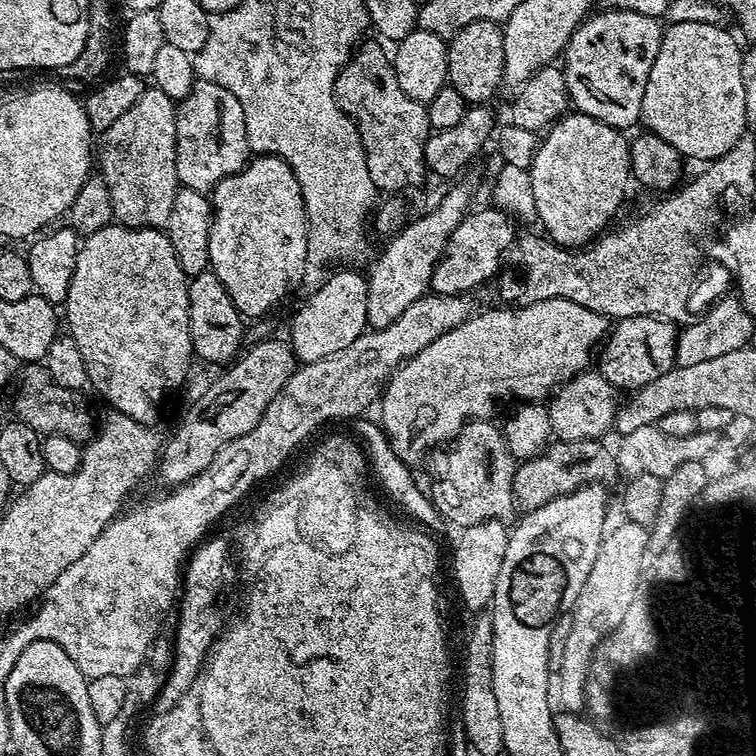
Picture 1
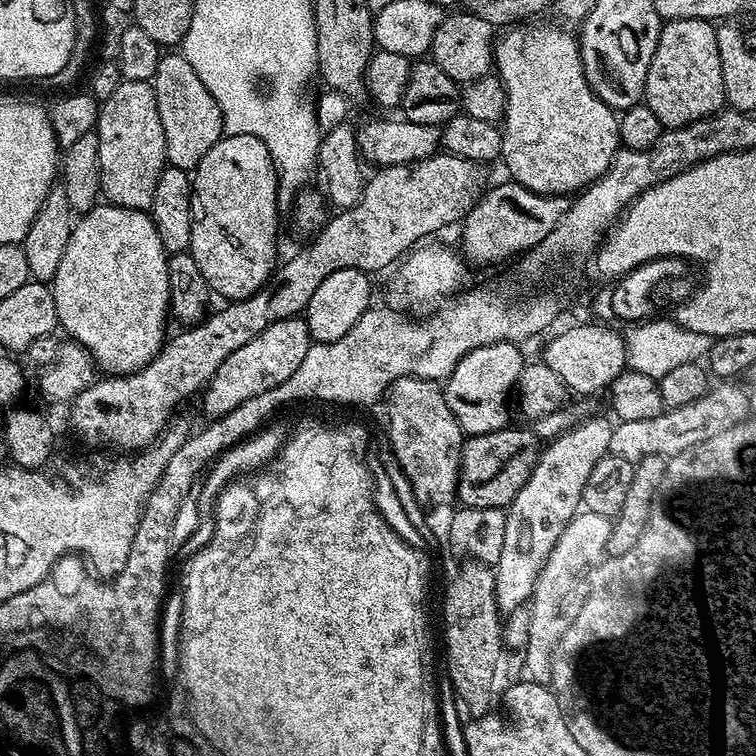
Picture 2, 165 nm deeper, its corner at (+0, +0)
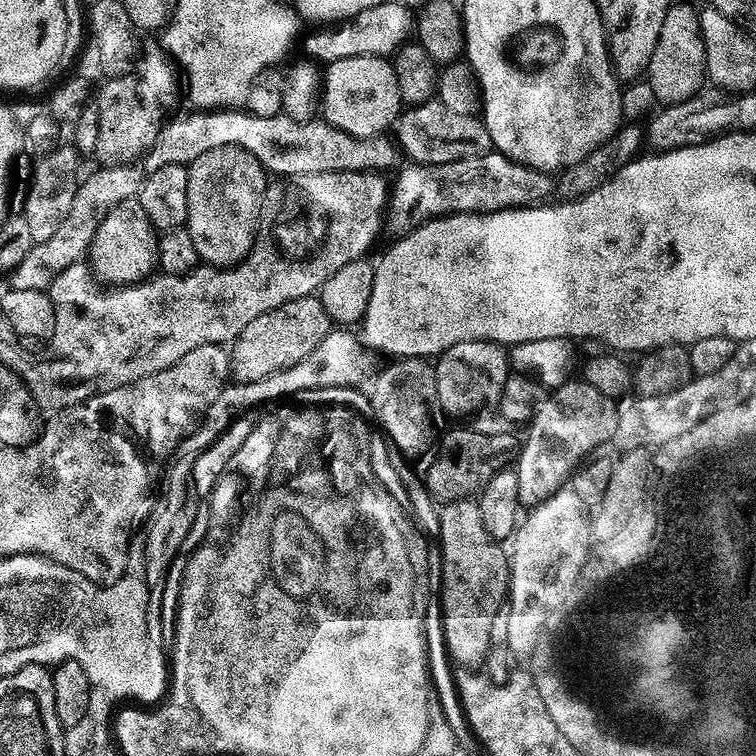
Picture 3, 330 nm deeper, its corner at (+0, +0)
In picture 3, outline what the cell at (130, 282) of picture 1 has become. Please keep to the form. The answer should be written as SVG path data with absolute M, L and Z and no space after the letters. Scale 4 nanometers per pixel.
M139 199L118 202L118 206L114 206L114 210L110 210L106 218L102 218L102 226L98 226L98 234L94 234L90 266L101 281L114 286L135 284L136 281L145 279L157 267L157 235L157 229L146 218L146 210L142 210Z

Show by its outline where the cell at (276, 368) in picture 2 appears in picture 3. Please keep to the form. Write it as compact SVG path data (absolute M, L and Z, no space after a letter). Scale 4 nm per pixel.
M319 295L294 298L266 314L258 314L254 322L246 322L246 330L230 345L230 376L233 381L254 381L266 378L294 362L306 358L326 334L333 331L334 325L322 306Z

